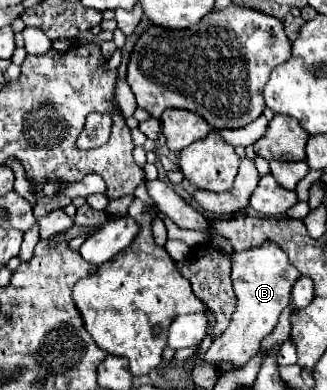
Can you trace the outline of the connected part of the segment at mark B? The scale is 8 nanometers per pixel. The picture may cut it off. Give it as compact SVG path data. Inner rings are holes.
M265 241L259 247L235 253L231 279L233 291L237 291L237 307L231 317L231 325L221 337L211 343L211 347L199 359L209 361L213 367L217 367L221 361L229 361L235 369L241 369L253 355L261 351L259 341L277 325L281 311L291 301L291 289L299 275L301 273L289 263L285 251L277 243Z

